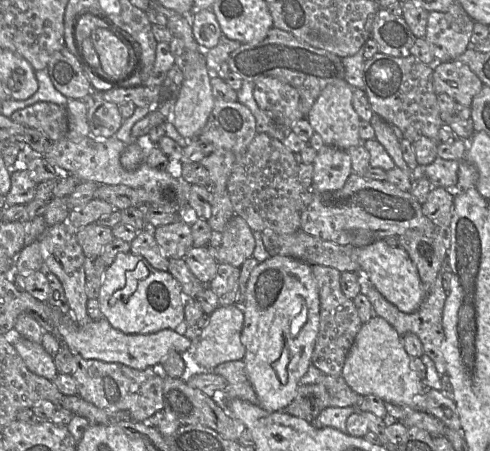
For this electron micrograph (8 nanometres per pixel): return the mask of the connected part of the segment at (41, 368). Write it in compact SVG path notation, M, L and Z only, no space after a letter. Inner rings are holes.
M12 334L12 343L26 367L34 374L52 381L58 374L53 357L41 343Z

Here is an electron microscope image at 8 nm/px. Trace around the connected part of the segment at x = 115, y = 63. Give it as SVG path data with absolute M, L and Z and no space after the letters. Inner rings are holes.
M97 28L90 35L93 46L99 56L101 67L113 80L120 79L132 71L134 62L133 44L121 34L112 33L111 29Z

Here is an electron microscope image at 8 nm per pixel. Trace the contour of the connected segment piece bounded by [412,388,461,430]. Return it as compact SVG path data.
M426 388L422 394L416 395L413 398L412 409L433 415L450 429L461 430L456 403L439 390Z

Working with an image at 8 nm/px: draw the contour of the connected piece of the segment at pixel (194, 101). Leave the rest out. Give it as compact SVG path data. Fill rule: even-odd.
M185 50L176 58L176 64L182 70L183 82L179 96L173 107L174 126L178 133L186 139L197 139L212 112L215 98L212 94L206 58L198 50Z

